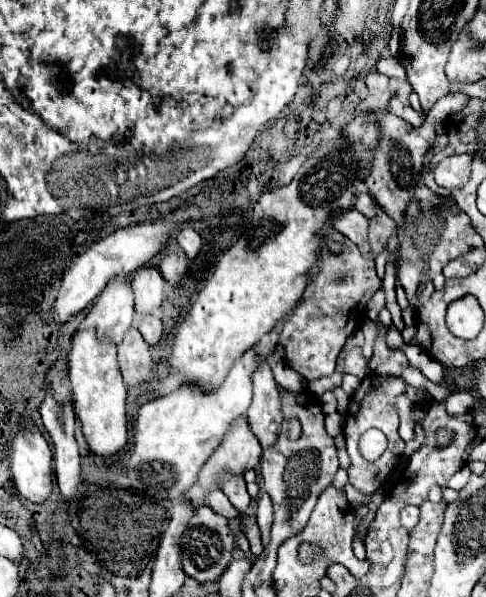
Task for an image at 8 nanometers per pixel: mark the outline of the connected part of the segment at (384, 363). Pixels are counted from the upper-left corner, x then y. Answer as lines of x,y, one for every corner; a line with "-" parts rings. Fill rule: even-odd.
377,323
377,325
379,325
379,333
377,333
377,339
373,345
373,359
369,363
369,369
375,375
399,375
403,371
403,367
409,365
409,361
401,351
389,349
385,345
387,327
383,323

